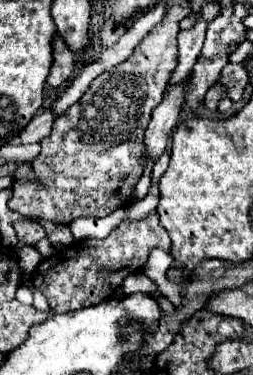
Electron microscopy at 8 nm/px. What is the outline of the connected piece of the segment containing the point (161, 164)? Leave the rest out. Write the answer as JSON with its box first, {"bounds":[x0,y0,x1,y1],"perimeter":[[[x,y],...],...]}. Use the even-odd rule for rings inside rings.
{"bounds":[153,149,169,181],"perimeter":[[[165,149],[163,153],[161,153],[161,157],[155,161],[155,167],[153,167],[153,181],[159,181],[159,175],[163,175],[165,173],[165,169],[167,169],[167,165],[169,165],[169,149]]]}

